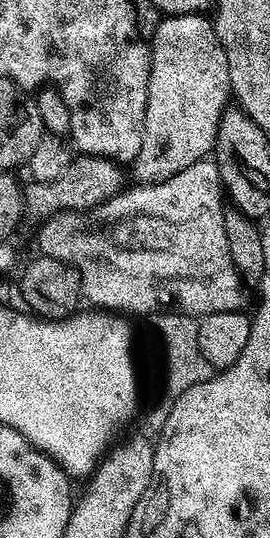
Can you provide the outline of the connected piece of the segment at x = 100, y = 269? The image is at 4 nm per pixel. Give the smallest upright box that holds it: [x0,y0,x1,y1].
[39,158,243,316]

